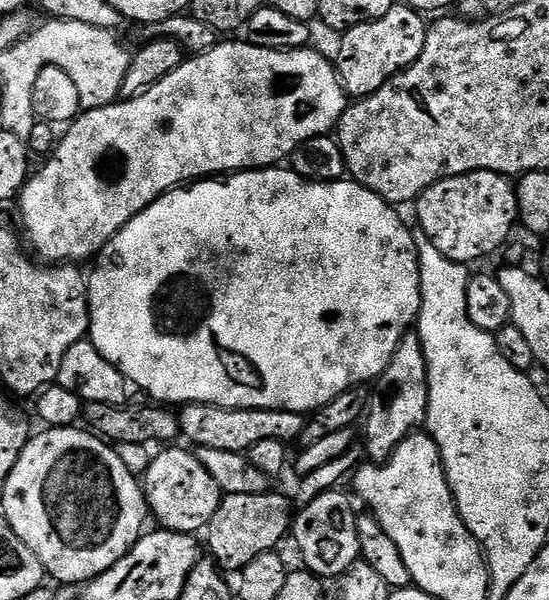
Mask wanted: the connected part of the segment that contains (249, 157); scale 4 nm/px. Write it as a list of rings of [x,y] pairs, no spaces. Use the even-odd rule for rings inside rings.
[[[226,40],[223,41],[216,48],[212,48],[212,52],[208,52],[207,54],[200,54],[197,56],[190,56],[183,61],[181,66],[175,68],[171,74],[168,76],[164,76],[164,80],[160,80],[156,85],[152,88],[148,88],[147,90],[141,91],[137,98],[128,98],[125,100],[119,100],[111,104],[110,106],[105,106],[104,108],[96,108],[95,110],[88,110],[78,115],[77,118],[74,119],[73,122],[69,123],[66,135],[59,137],[57,139],[56,145],[54,147],[54,153],[49,155],[45,159],[46,162],[42,166],[42,171],[35,173],[33,176],[26,179],[26,186],[22,190],[20,197],[17,199],[16,205],[18,205],[18,214],[22,217],[22,226],[26,229],[26,238],[25,241],[29,243],[31,242],[34,245],[33,253],[37,255],[39,259],[43,263],[46,264],[82,264],[82,261],[85,258],[93,259],[95,256],[101,254],[102,249],[108,245],[108,243],[115,238],[120,230],[126,227],[129,222],[136,217],[140,212],[144,212],[144,208],[148,208],[151,204],[153,204],[156,199],[161,198],[163,194],[167,194],[170,190],[177,190],[183,184],[193,183],[195,180],[206,180],[211,176],[229,176],[235,172],[241,172],[243,170],[257,170],[259,168],[274,168],[279,165],[278,162],[281,160],[289,159],[290,153],[294,151],[300,144],[304,144],[304,140],[308,140],[309,138],[321,138],[323,136],[329,135],[331,131],[335,129],[338,125],[338,120],[341,118],[342,113],[346,111],[348,105],[348,95],[345,90],[342,89],[342,81],[338,78],[338,71],[336,69],[335,63],[333,61],[330,62],[325,58],[322,54],[317,54],[314,51],[314,48],[303,48],[300,50],[269,50],[268,48],[256,48],[252,44],[248,44],[245,40],[237,40],[238,42],[230,42],[234,40]]]

